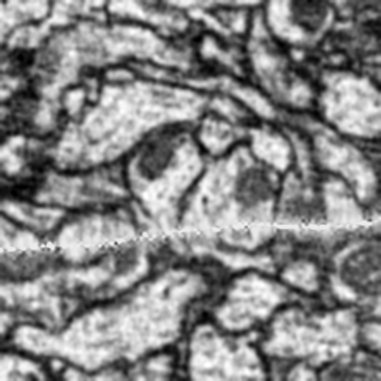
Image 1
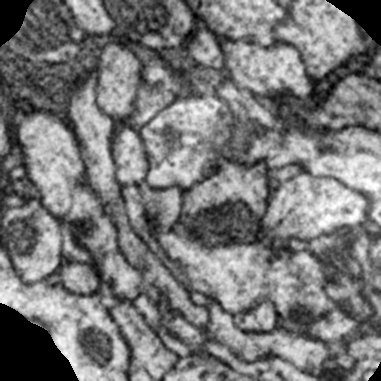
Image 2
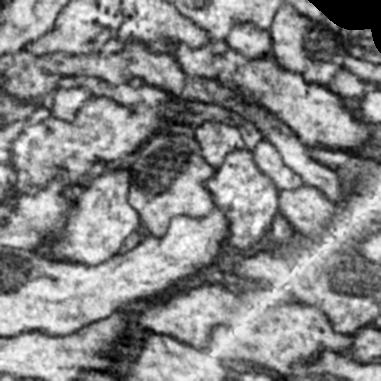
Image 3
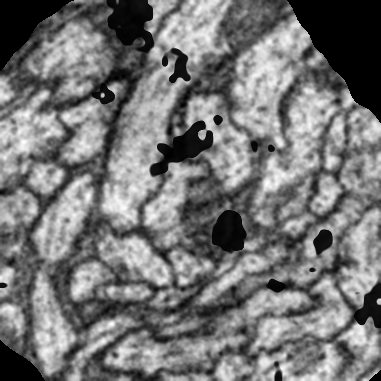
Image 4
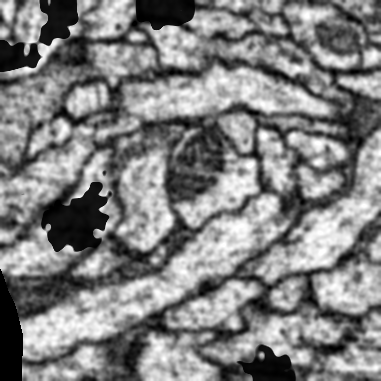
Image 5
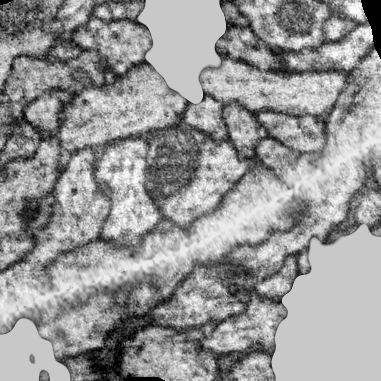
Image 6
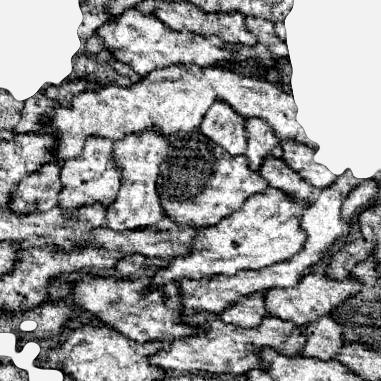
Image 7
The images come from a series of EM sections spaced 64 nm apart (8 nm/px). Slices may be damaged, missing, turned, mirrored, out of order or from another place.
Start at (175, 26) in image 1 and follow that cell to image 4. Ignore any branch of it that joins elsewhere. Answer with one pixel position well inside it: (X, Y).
(332, 313)

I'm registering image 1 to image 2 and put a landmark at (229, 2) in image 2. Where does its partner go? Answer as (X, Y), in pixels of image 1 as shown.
(306, 328)

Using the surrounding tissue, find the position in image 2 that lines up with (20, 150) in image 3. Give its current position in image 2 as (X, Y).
(324, 312)

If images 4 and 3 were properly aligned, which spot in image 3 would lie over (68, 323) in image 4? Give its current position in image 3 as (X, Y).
(344, 185)

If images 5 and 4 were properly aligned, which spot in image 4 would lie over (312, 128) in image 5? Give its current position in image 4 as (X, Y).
(132, 318)

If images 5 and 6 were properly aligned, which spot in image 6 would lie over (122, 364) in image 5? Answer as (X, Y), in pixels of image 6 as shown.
(133, 366)

